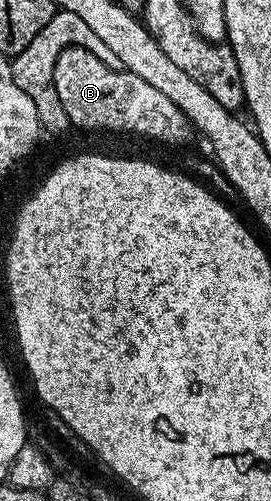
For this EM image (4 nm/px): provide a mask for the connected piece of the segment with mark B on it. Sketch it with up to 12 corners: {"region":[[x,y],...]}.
{"region":[[89,49],[55,62],[74,126],[187,143],[191,123],[132,71]]}

